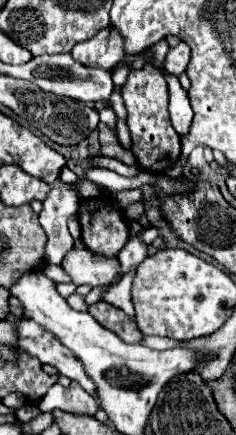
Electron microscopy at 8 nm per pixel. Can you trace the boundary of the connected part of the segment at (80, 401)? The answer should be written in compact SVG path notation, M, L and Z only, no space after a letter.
M54 384L46 392L46 396L40 400L38 408L42 412L62 410L62 412L72 412L72 414L88 414L88 416L94 416L94 412L98 410L98 404L78 384L68 386L68 388L64 388L60 384Z

